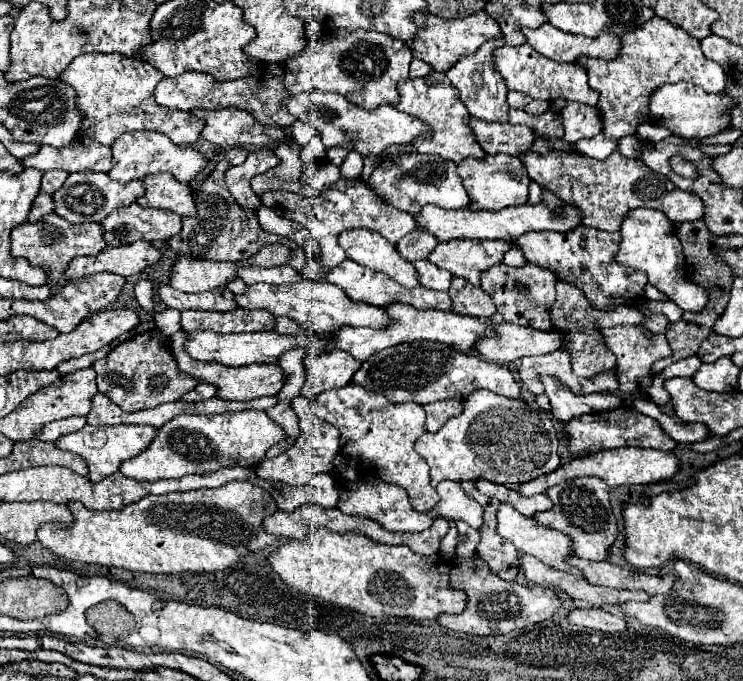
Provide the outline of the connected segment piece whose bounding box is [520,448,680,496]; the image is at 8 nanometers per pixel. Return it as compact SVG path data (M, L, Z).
M616 448L616 450L604 450L604 452L594 452L588 456L580 456L570 460L568 464L562 464L558 470L554 470L552 474L546 474L538 480L526 482L524 486L520 486L520 492L524 492L524 496L534 496L534 494L542 494L546 492L548 486L558 484L562 480L568 478L578 478L578 476L596 476L602 478L608 486L622 486L622 484L650 484L650 482L658 482L664 478L672 478L678 470L678 458L672 452L662 452L662 450L652 450L652 448Z

